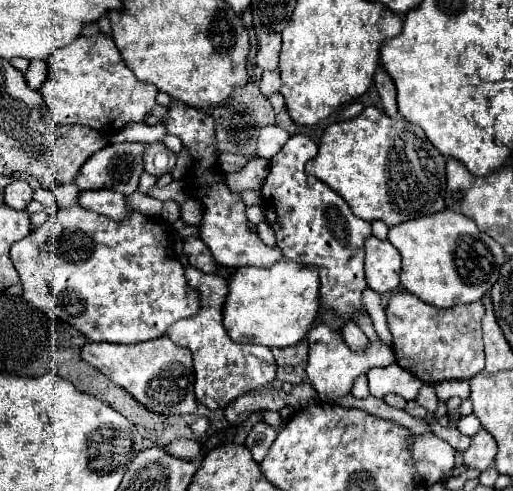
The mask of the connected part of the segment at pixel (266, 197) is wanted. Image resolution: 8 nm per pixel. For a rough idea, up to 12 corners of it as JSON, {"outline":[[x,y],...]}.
{"outline":[[293,135],[261,187],[287,261],[319,267],[319,321],[365,309],[371,223],[307,175]]}

